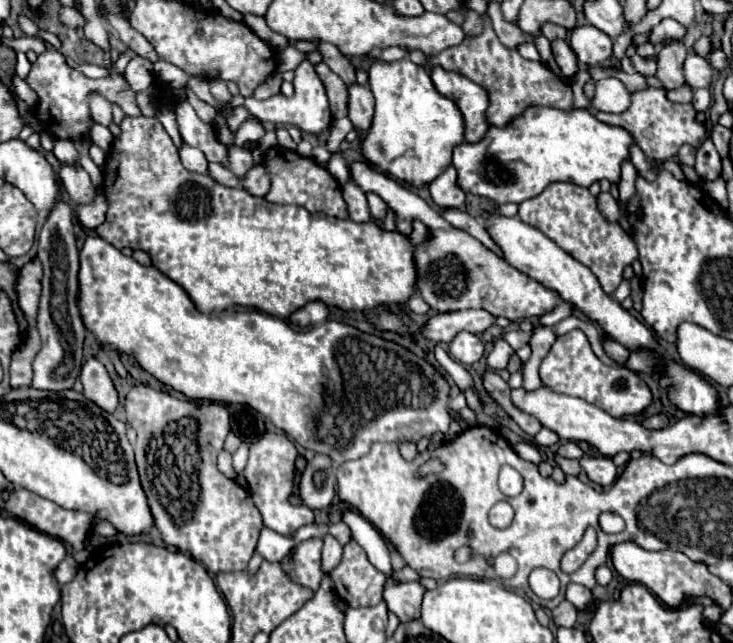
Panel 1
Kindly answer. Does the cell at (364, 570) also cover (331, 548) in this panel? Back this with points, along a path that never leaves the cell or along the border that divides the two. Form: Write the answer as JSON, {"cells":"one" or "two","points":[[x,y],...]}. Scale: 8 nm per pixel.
{"cells":"two","points":[[330,576],[330,573],[341,563],[343,547]]}

